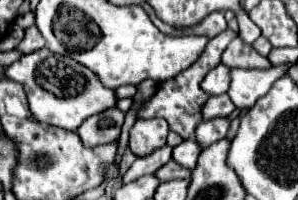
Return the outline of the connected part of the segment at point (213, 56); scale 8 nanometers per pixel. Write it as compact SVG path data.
M231 29L223 31L221 35L213 37L211 45L205 49L205 53L183 73L179 73L177 77L171 77L169 81L163 81L161 85L157 85L155 95L145 101L143 105L139 105L137 109L137 119L153 119L153 117L163 117L169 123L169 129L179 133L183 139L193 137L195 127L203 121L201 117L201 105L205 105L205 101L209 99L209 95L201 89L201 81L205 79L205 73L209 73L209 69L215 69L221 63L221 55L227 49L227 45L231 43L231 39L235 37L235 33Z

